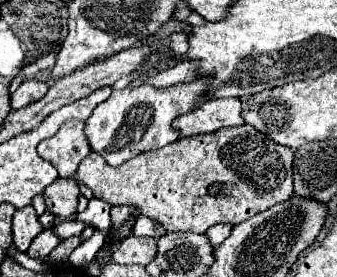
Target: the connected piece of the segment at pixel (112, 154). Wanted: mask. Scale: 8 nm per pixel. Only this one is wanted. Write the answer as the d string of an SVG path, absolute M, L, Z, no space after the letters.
M194 79L190 83L180 83L170 89L154 89L150 85L140 87L124 87L120 91L112 91L110 99L100 103L92 117L86 121L84 133L88 137L88 145L94 153L100 153L108 165L118 167L124 161L136 157L144 151L160 149L168 143L178 139L178 133L172 129L172 121L188 113L190 109L198 107L206 101L206 87L208 83L202 79Z

